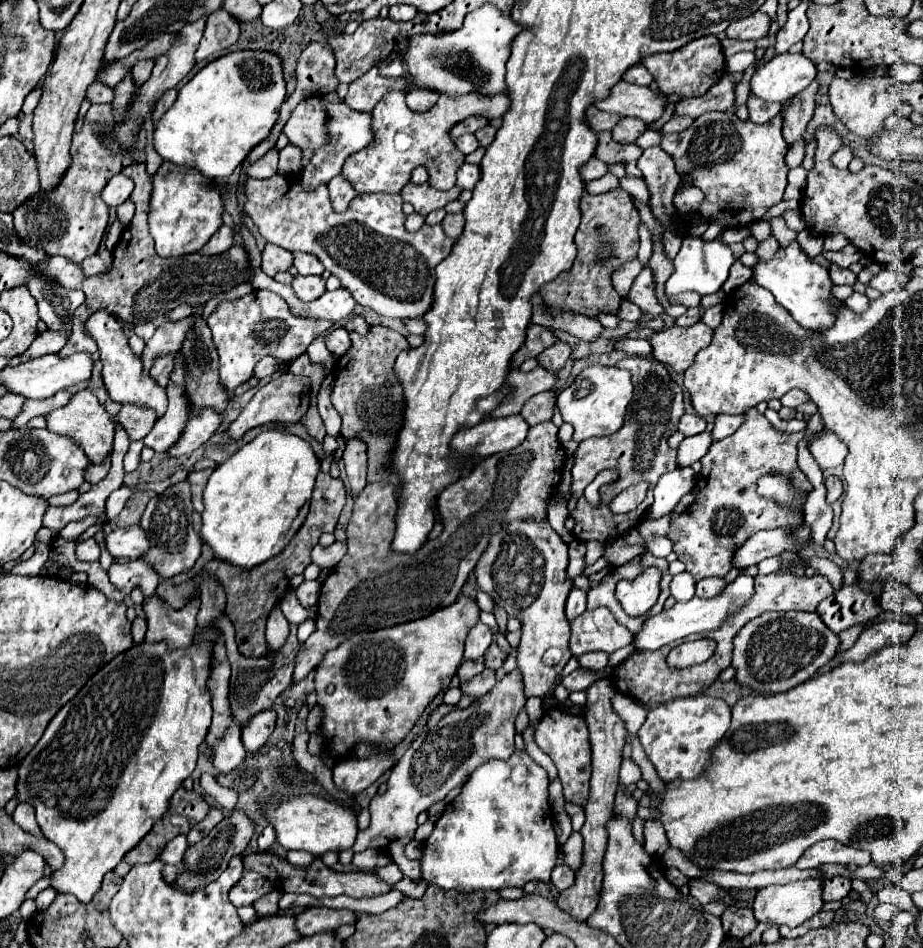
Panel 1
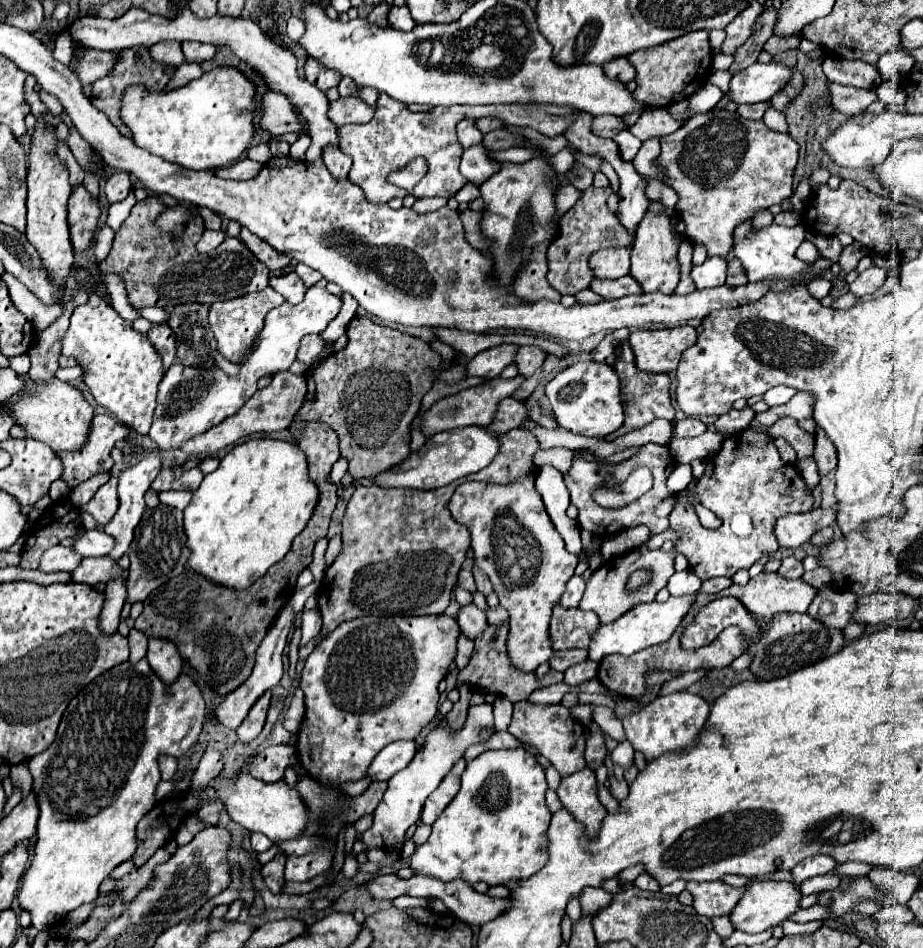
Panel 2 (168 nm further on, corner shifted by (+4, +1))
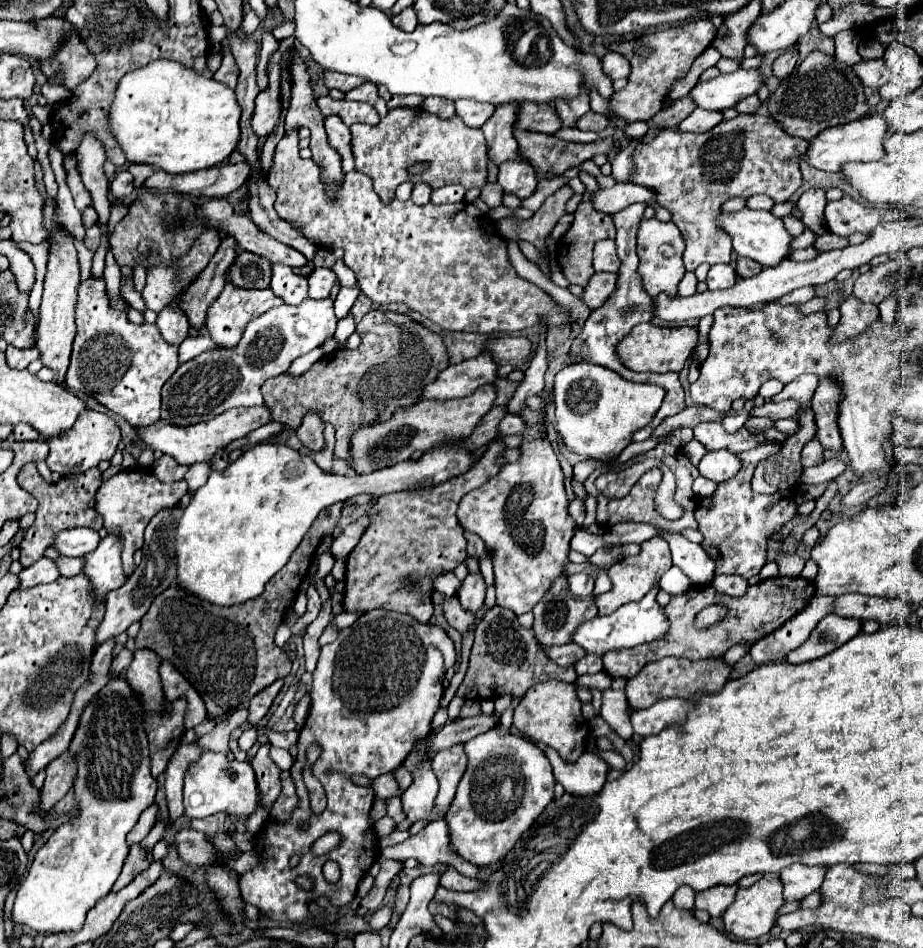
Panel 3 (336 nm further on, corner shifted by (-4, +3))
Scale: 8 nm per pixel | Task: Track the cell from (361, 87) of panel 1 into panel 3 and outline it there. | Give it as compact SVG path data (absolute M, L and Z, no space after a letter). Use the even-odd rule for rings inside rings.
M323 96L317 100L323 116L335 114L343 120L345 126L351 126L355 122L365 122L365 124L377 124L379 116L377 110L367 104L367 102L349 102L349 100L333 100L331 96Z

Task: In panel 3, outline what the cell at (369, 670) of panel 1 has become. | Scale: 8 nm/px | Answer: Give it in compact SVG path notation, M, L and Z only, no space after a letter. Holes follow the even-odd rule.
M373 610L365 612L353 626L343 628L333 644L327 644L321 648L321 656L317 662L317 668L313 672L313 684L311 684L311 712L305 720L305 726L299 732L299 756L291 768L293 780L297 784L299 794L299 808L293 812L293 818L277 826L263 826L261 828L261 842L255 842L255 848L267 858L261 866L247 872L239 880L241 898L245 904L257 906L263 914L267 914L273 920L291 920L301 922L307 918L307 902L315 900L319 896L327 896L333 906L343 906L349 900L355 898L355 890L363 874L371 868L371 864L379 856L379 846L375 844L377 838L371 832L369 822L369 810L373 804L373 788L371 786L357 786L351 782L353 774L361 774L367 778L377 778L385 772L395 772L407 754L411 752L411 746L417 738L423 738L431 734L431 722L439 708L439 702L443 698L443 684L437 684L439 678L455 664L457 652L455 644L449 638L449 634L439 624L421 624L413 616L399 614L399 612L385 612L385 610ZM311 744L321 746L321 756L311 764L313 776L323 784L327 794L327 808L321 814L311 812L309 804L309 792L303 782L303 768L307 766L307 748ZM327 770L333 770L331 776L323 776ZM325 832L339 832L343 836L343 842L339 848L331 850L325 856L313 856L309 852L309 846L321 838ZM299 856L299 864L295 868L289 868L289 858ZM327 860L335 860L341 868L341 878L335 884L325 882L321 868ZM307 876L313 880L313 890L303 890L297 886L297 878Z

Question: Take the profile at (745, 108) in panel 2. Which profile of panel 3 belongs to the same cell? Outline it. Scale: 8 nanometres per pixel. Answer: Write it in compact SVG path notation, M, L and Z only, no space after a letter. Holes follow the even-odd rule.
M749 96L749 98L741 100L735 108L737 108L737 112L741 112L741 114L755 114L755 112L761 108L761 102L759 102L757 96Z

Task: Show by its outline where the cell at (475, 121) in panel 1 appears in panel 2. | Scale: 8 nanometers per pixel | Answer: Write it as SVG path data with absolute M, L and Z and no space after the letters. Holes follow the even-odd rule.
M491 116L479 118L479 120L477 120L477 126L479 126L479 130L481 130L483 134L487 134L487 132L491 132L491 130L497 130L497 128L505 128L505 124L503 124L501 120L491 118Z

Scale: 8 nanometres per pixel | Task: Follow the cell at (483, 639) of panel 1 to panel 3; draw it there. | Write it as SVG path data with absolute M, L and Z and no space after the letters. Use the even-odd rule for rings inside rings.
M469 574L463 582L461 582L461 590L457 594L461 606L471 612L471 614L477 614L483 604L485 604L485 582L483 582L483 576L481 574Z

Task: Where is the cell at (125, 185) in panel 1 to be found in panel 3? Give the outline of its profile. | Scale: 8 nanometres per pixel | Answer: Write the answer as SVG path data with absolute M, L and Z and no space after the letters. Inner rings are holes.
M119 170L117 176L111 180L109 190L111 190L111 196L117 200L129 196L133 192L133 176L127 170Z

